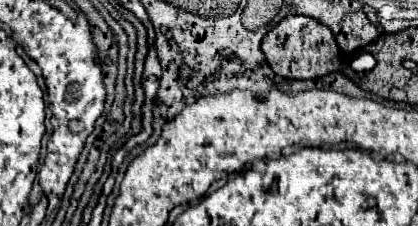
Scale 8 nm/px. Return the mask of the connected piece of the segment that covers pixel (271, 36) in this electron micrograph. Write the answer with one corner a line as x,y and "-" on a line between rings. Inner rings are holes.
286,16
276,28
272,28
262,38
262,52
264,52
270,68
278,76
284,76
284,78
312,80
312,78
320,78
324,74
330,74
336,70
346,76
352,74
352,68
350,68
346,56
338,50
332,30
310,16

